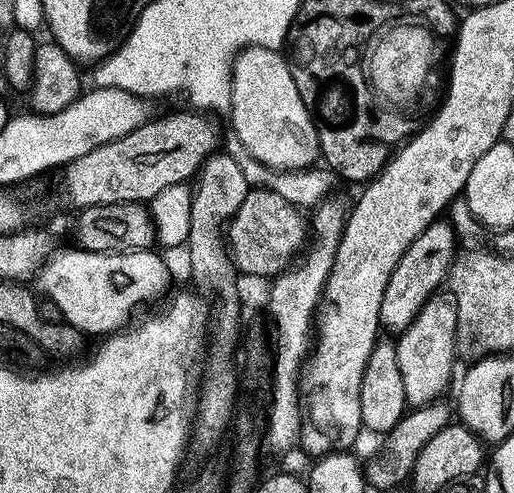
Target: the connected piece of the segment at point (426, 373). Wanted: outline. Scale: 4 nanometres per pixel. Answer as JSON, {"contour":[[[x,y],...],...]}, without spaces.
{"contour":[[[437,290],[395,340],[406,405],[422,408],[444,397],[441,395],[453,376],[453,343],[458,340],[456,297],[452,291]]]}

